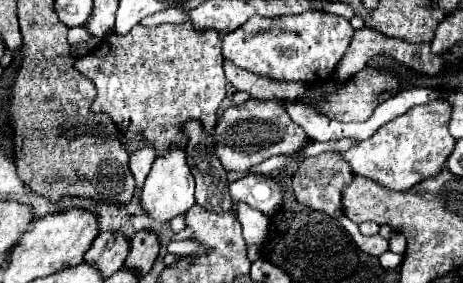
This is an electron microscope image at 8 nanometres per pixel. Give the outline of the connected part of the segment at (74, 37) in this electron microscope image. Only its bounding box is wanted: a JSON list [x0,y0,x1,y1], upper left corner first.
[68,26,94,46]

